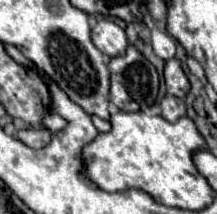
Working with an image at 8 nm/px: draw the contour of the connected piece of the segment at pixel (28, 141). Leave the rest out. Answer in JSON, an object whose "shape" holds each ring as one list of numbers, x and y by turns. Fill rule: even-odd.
{"shape":[[23,129,17,133,19,141,23,141,31,149,41,149,51,141,51,131,49,129]]}

